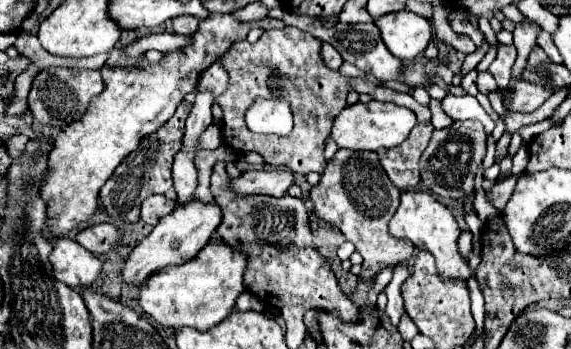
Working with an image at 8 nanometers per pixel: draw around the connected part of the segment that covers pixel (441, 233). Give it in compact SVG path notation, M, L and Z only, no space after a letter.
M402 192L402 200L400 206L394 214L394 218L390 220L390 234L396 238L404 238L410 240L416 248L420 250L428 250L434 258L436 258L436 270L438 276L442 280L468 280L472 276L466 258L458 252L458 236L460 236L460 228L452 216L452 212L440 204L438 200L434 200L428 192Z

